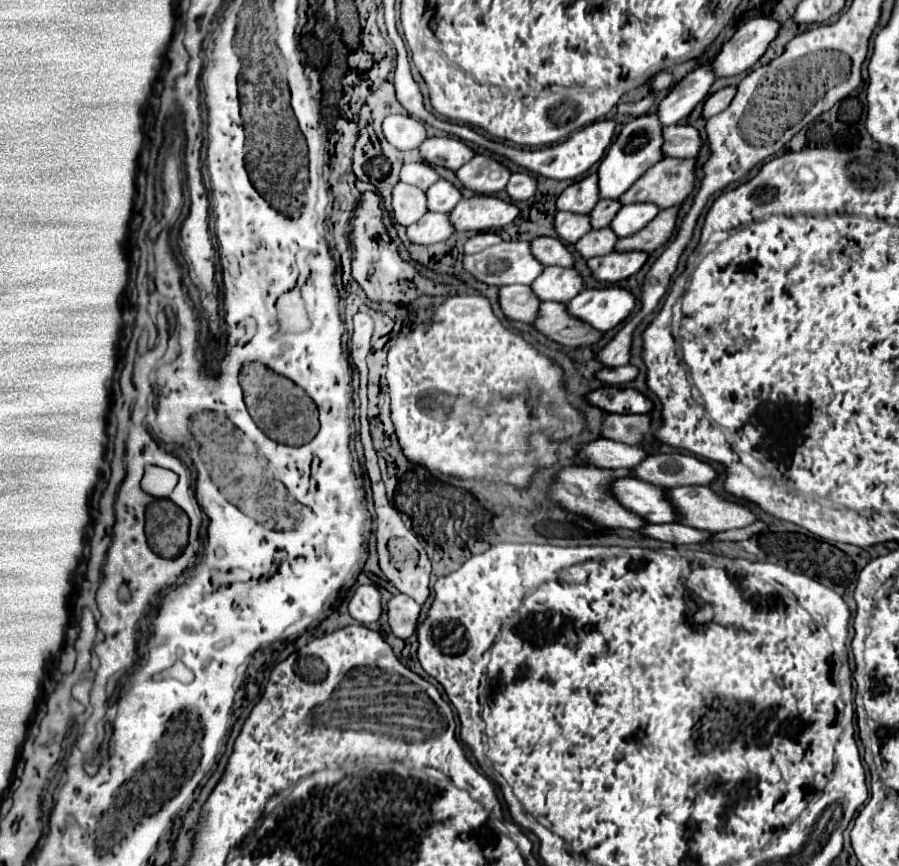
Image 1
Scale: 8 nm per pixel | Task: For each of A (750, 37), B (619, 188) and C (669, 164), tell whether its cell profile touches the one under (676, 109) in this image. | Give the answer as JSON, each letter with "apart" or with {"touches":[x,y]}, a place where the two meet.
{"A":{"touches":[712,71]},"B":{"touches":[658,120]},"C":"apart"}

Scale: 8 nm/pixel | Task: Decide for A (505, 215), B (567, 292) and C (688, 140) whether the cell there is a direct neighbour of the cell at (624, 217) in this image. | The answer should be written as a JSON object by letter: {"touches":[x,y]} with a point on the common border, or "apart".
{"A":"apart","B":"apart","C":"apart"}

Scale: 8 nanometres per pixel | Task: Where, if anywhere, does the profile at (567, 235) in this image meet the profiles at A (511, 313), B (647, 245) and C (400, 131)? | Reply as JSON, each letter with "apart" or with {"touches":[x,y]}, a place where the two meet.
{"A":"apart","B":"apart","C":"apart"}

